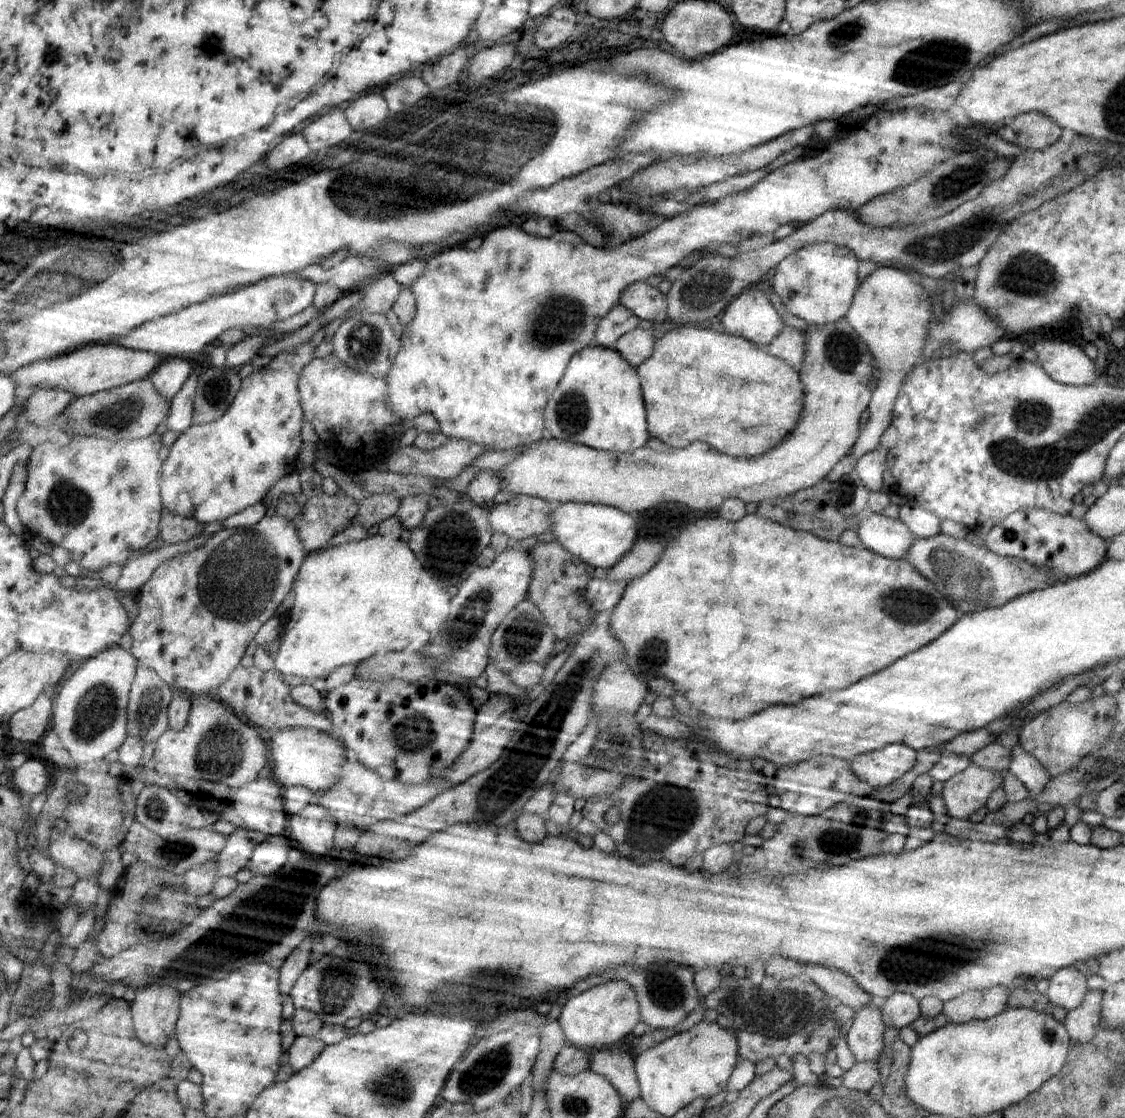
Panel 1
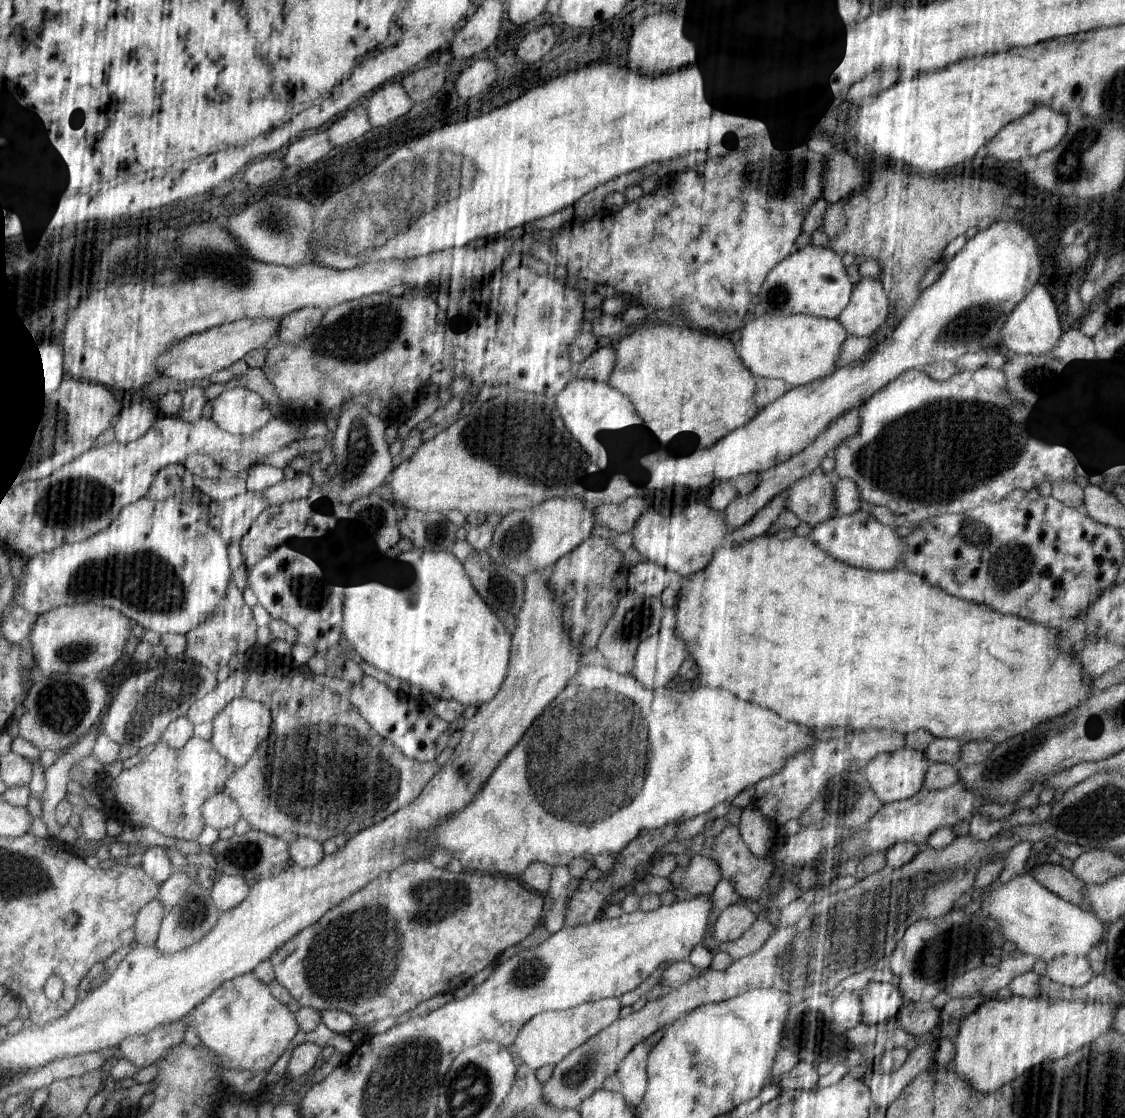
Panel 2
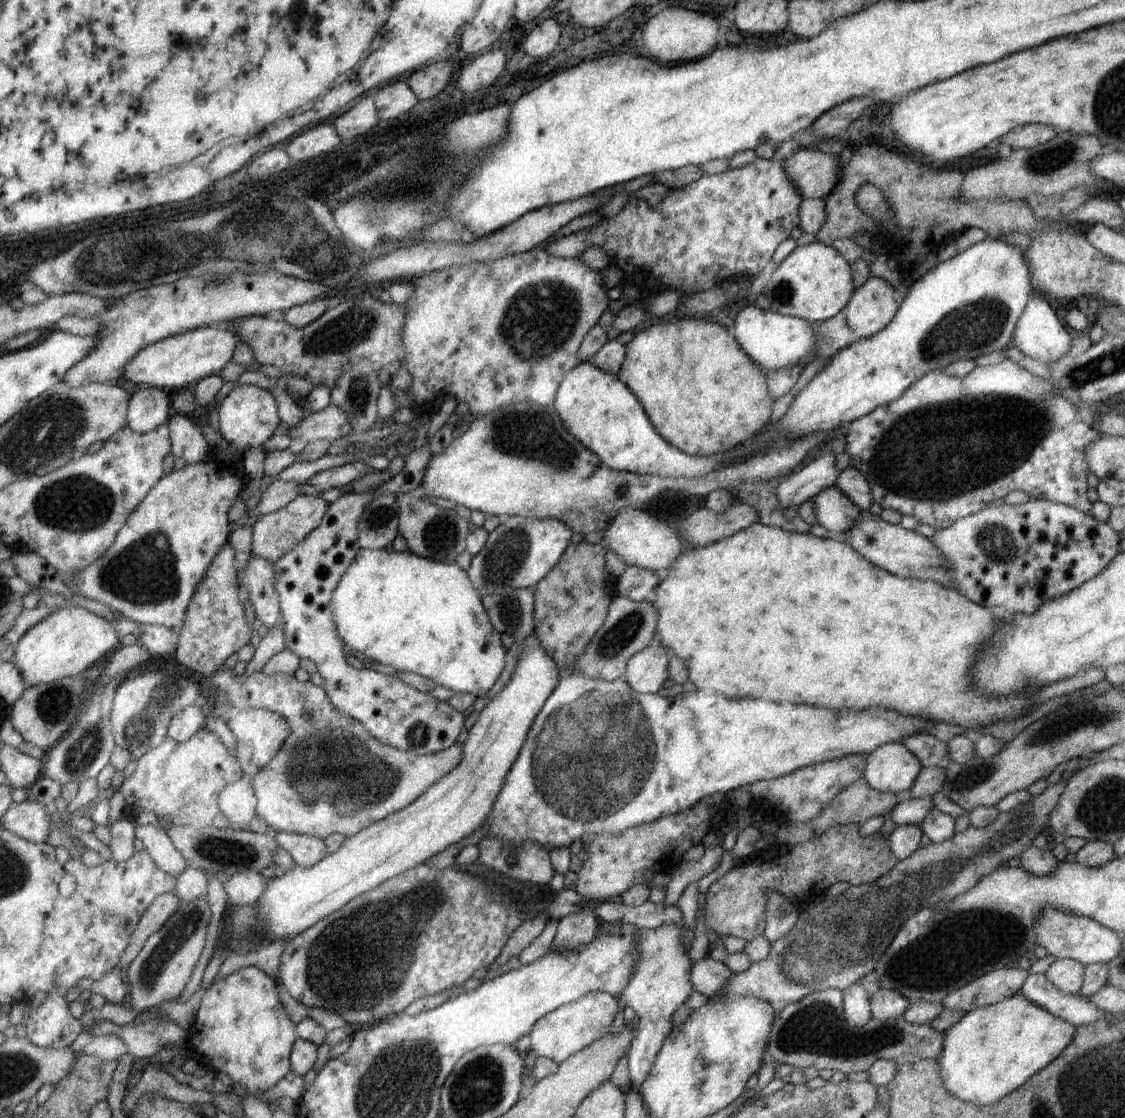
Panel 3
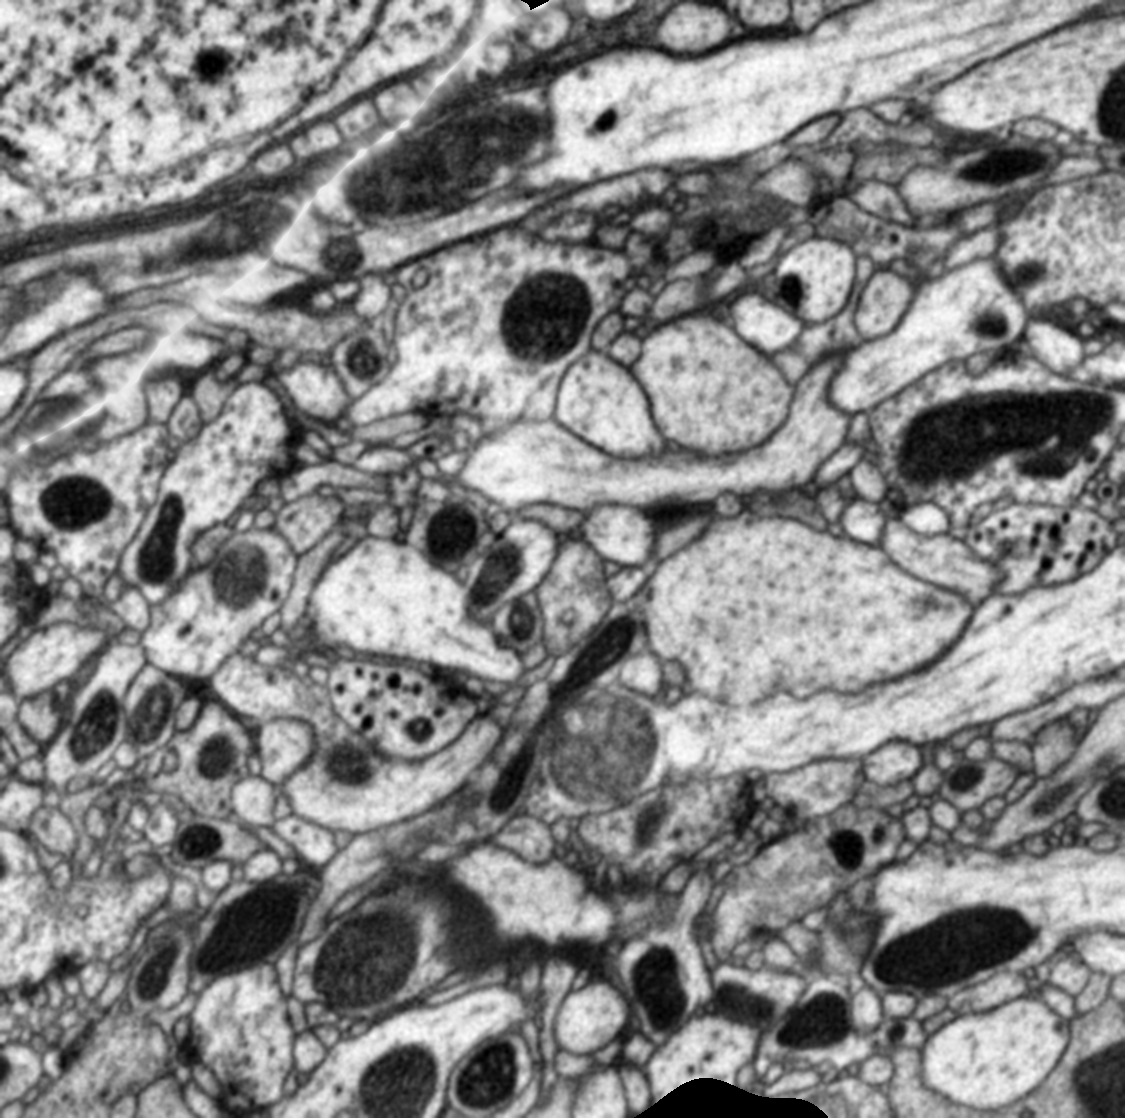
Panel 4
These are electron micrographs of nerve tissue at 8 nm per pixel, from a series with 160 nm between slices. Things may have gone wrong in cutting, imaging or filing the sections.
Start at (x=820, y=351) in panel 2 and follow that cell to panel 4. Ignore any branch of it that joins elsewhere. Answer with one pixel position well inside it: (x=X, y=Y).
(x=761, y=323)

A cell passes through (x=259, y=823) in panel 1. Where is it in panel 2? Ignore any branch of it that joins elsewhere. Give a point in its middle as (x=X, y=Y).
(x=223, y=811)

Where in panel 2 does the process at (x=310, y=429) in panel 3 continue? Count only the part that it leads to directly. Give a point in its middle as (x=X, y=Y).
(x=81, y=500)

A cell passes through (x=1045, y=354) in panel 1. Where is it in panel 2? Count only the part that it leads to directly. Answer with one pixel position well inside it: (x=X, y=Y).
(x=1033, y=327)

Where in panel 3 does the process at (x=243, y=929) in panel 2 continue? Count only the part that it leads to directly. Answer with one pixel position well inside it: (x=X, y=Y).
(x=456, y=807)

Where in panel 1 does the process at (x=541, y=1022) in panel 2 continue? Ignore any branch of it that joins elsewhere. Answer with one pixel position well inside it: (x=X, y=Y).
(x=604, y=1015)

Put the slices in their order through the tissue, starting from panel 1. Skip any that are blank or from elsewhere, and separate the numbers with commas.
1, 4, 3, 2

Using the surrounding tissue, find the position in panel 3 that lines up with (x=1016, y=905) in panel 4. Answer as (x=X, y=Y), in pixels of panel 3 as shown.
(x=1012, y=908)

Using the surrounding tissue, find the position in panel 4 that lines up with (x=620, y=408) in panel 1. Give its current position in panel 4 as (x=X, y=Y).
(x=624, y=405)

